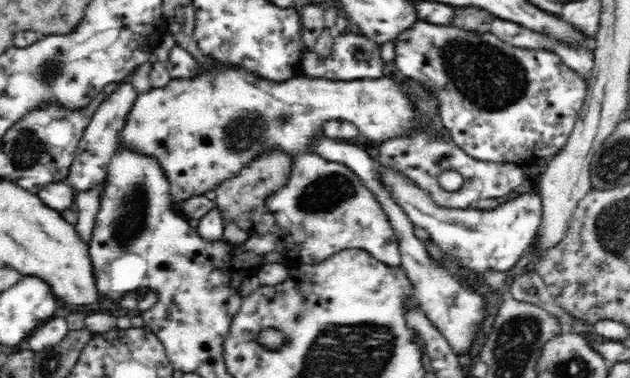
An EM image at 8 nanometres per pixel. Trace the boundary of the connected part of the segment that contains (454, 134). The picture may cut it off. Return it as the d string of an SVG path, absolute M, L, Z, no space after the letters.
M416 20L410 28L403 29L395 37L396 40L393 40L393 42L394 46L396 46L396 60L394 60L396 68L413 81L422 80L422 84L426 84L426 89L432 89L437 100L440 101L442 123L450 131L452 140L460 148L465 149L470 156L483 161L513 161L516 164L531 164L536 158L550 156L551 154L555 155L566 144L578 118L578 113L582 108L582 103L586 96L587 81L574 69L568 68L556 54L547 52L545 49L527 50L514 47L488 31L478 34L456 28L451 24L442 26L420 20Z

